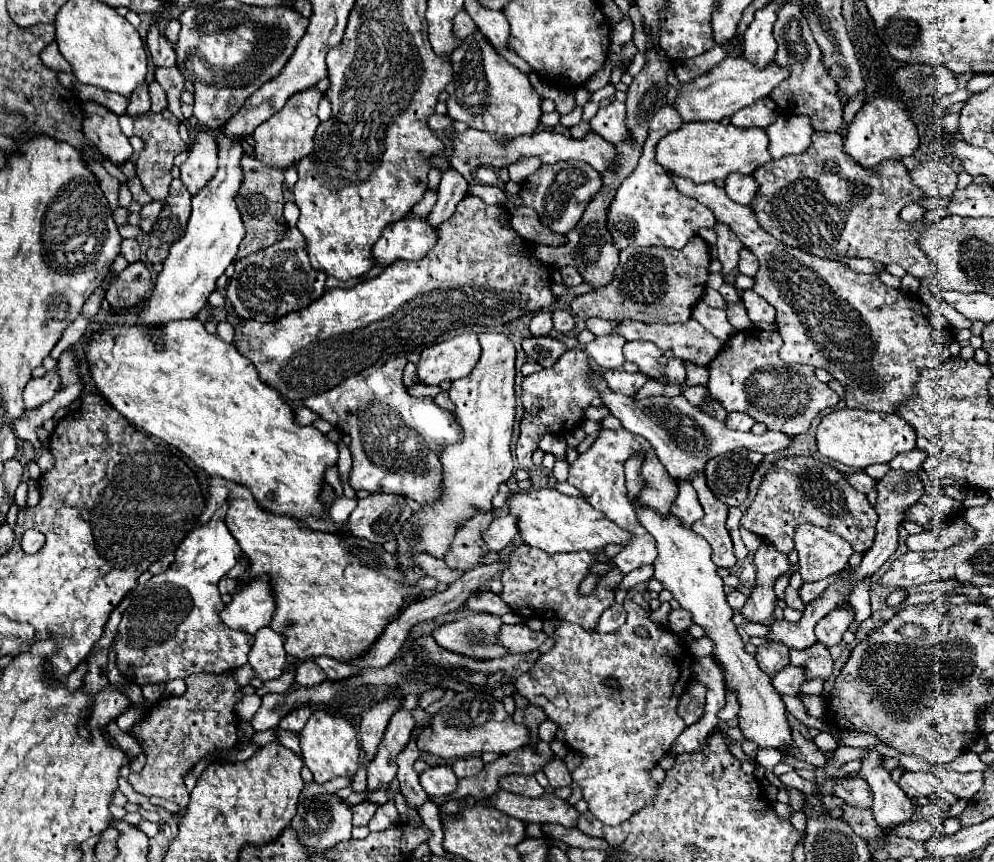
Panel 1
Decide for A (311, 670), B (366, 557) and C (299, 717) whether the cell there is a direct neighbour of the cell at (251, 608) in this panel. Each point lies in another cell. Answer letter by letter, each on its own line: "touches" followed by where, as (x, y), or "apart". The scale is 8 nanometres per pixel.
A: apart
B: touches (271, 592)
C: apart

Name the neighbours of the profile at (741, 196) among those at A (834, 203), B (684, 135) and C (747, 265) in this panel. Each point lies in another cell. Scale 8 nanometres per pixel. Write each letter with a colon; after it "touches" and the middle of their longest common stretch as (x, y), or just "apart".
A: touches (758, 188)
B: touches (737, 172)
C: apart

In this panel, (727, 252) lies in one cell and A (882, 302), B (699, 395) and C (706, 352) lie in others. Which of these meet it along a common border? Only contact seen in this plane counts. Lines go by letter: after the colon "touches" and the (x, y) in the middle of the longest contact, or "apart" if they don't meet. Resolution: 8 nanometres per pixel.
A: touches (731, 232)
B: apart
C: apart

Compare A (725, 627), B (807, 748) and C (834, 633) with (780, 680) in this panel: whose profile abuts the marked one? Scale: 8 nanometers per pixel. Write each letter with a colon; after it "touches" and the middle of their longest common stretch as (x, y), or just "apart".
A: touches (775, 689)
B: apart
C: apart

